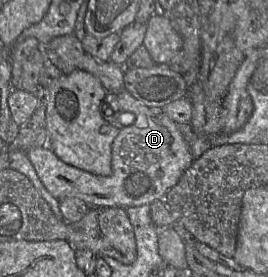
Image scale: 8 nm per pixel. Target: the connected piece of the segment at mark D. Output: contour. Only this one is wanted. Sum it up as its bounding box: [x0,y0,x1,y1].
[27,89,194,208]

